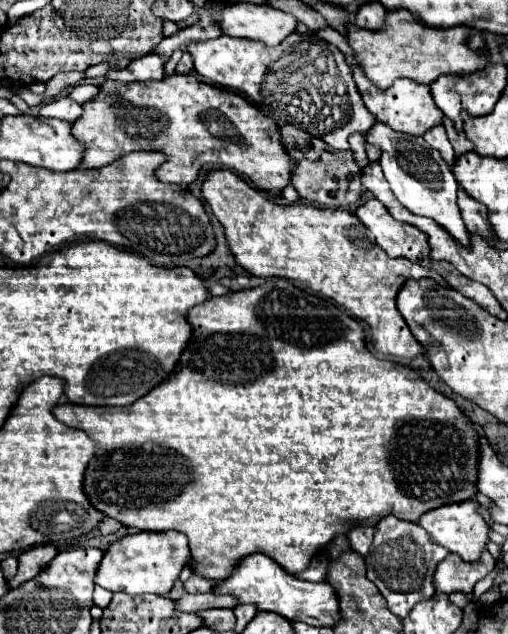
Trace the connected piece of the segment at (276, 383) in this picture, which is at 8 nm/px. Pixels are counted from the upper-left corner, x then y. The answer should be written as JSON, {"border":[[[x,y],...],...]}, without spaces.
{"border":[[[272,280],[258,288],[208,298],[204,304],[194,306],[188,312],[188,320],[194,328],[194,336],[182,352],[176,370],[166,382],[156,386],[144,398],[124,408],[96,408],[66,402],[58,404],[54,408],[54,414],[60,422],[84,430],[92,440],[98,442],[96,456],[88,464],[84,478],[84,490],[90,502],[100,512],[120,520],[124,526],[134,526],[150,532],[176,530],[186,534],[192,552],[190,564],[194,572],[206,578],[226,580],[242,558],[260,552],[270,556],[290,574],[300,574],[310,566],[310,560],[320,548],[330,544],[336,536],[346,536],[352,526],[376,526],[388,514],[416,522],[428,510],[470,500],[478,492],[476,482],[480,462],[480,436],[472,420],[458,408],[454,400],[436,392],[422,378],[418,378],[412,368],[376,358],[366,348],[364,326],[344,308],[332,304],[330,300],[308,294],[288,280]]]}

